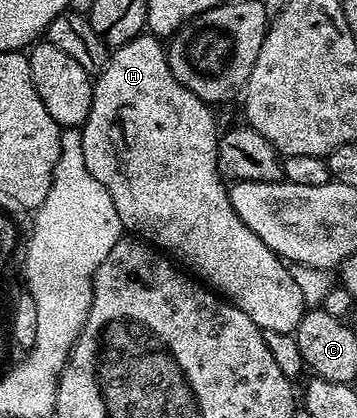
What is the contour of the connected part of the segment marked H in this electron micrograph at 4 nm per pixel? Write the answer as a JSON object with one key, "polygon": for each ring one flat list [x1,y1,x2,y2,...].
{"polygon":[[143,34,132,38,132,42,109,53,106,68,97,73,94,80,92,110,80,128,84,166,88,166,92,178,110,192,112,206,116,206,116,214,120,214,127,233,137,234,155,249,169,254,217,295,244,310,263,333,276,330,293,334,308,310,307,304,282,257,264,246,264,242,240,222,230,201,227,181,222,181,224,172,218,166,220,127,210,112,213,112,211,105,174,77,159,37]]}

